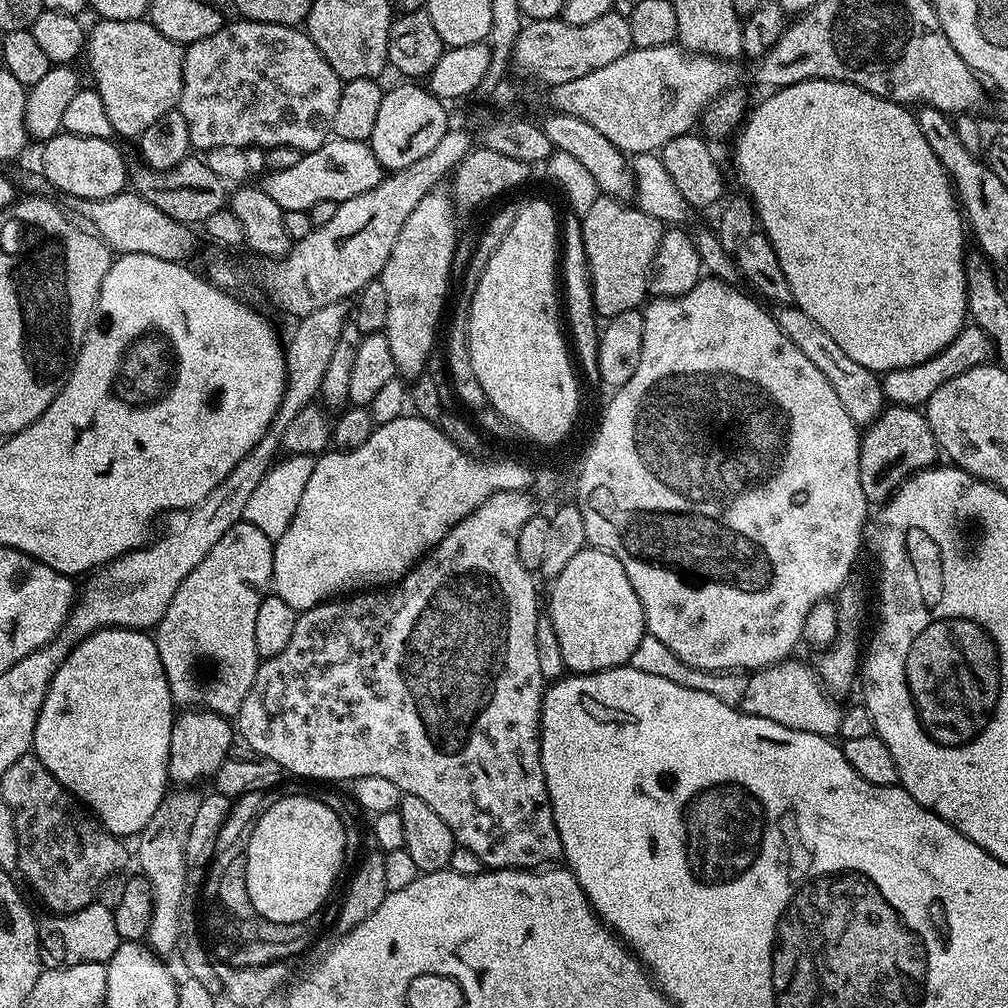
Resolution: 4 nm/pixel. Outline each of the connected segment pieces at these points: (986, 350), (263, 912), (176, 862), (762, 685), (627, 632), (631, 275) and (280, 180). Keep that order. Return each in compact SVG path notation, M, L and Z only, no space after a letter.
M976 325L965 326L934 358L926 358L926 362L918 362L918 366L906 366L893 372L883 373L882 383L885 401L896 406L924 406L938 390L938 386L946 386L950 378L958 378L958 374L966 374L976 365L987 363L994 354L992 340Z
M284 796L281 800L276 800L260 817L256 820L256 825L252 828L252 833L246 839L246 894L250 894L252 911L261 921L269 920L274 923L298 924L311 921L311 916L323 906L328 900L328 895L332 892L332 887L336 884L336 879L340 876L340 867L344 864L344 820L328 804L323 804L320 800L315 800L312 796Z
M184 786L172 790L158 806L154 818L138 834L140 845L134 848L134 856L140 859L139 871L150 882L152 891L152 917L148 923L147 943L157 954L175 953L178 942L179 920L184 904L184 887L188 884L188 839L194 814L198 814L201 793Z
M789 658L753 671L747 677L746 691L739 706L741 712L747 716L766 718L787 729L801 730L802 733L816 733L829 738L837 735L843 712L841 705L838 706L829 696L815 669L796 659Z
M585 546L570 562L566 562L566 570L551 581L552 597L546 600L546 610L550 615L554 634L557 635L558 647L564 659L564 667L569 673L583 674L601 672L606 668L619 668L627 665L631 653L639 640L646 635L644 611L640 606L638 594L630 586L630 578L626 578L626 570L618 558L600 548Z
M601 194L580 222L588 259L588 276L592 279L592 301L600 318L617 316L645 303L649 295L648 272L652 269L658 242L666 231L665 225L650 214L628 206L614 196Z
M328 139L321 148L313 152L305 152L298 158L298 163L289 168L277 168L267 173L262 187L284 213L302 210L308 212L323 200L349 200L358 194L366 194L366 190L374 190L378 182L383 180L386 169L372 153L371 143L363 140Z

